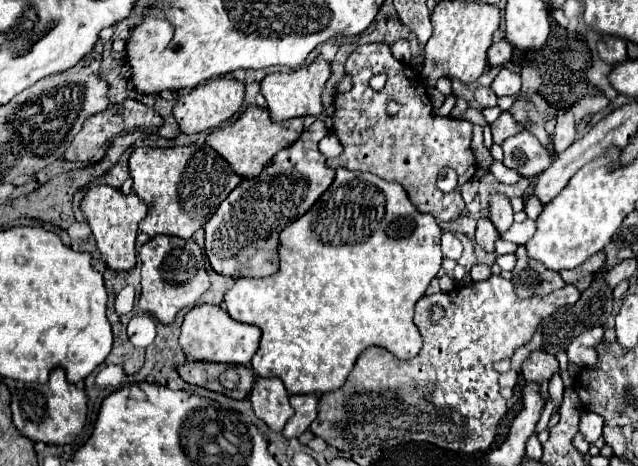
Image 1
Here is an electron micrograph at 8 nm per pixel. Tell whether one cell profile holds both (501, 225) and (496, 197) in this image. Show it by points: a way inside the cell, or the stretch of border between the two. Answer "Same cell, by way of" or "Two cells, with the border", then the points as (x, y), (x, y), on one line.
Same cell, by way of (505, 220)

